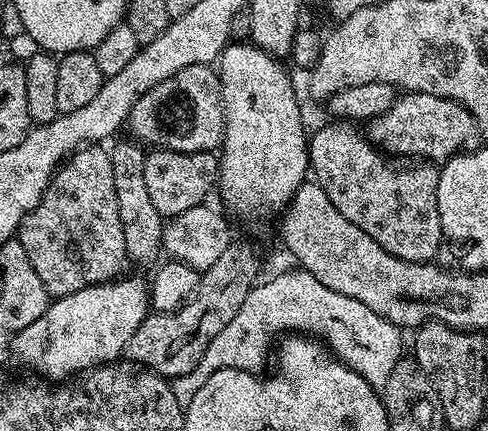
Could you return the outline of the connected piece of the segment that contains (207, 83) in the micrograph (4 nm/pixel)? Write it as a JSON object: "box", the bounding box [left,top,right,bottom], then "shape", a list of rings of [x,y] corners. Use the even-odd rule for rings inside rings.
{"box":[128,65,226,153],"shape":[[[193,65],[176,71],[164,83],[156,83],[132,107],[128,118],[129,136],[146,147],[181,153],[205,153],[221,146],[226,131],[222,110],[222,88],[210,65]]]}

